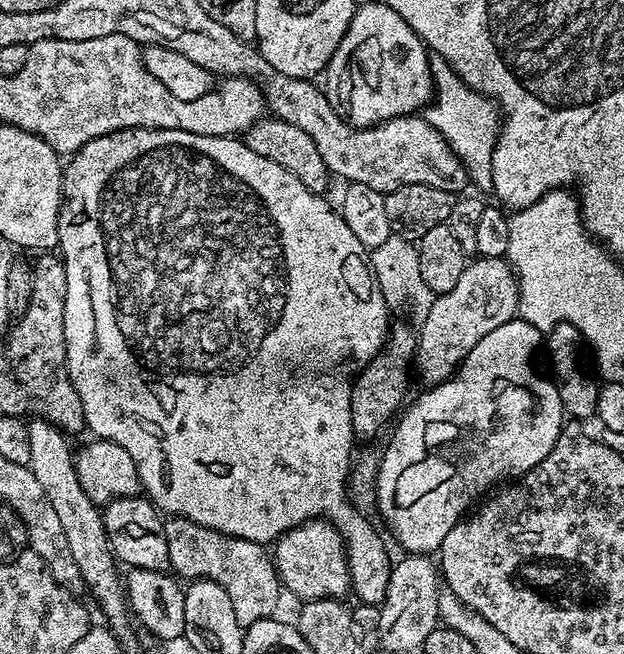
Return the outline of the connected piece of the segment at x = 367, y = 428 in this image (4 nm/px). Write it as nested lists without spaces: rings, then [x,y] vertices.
[[[393,323],[390,328],[390,339],[386,346],[381,348],[380,353],[366,367],[362,368],[359,376],[353,380],[350,418],[352,419],[352,431],[359,439],[361,436],[362,439],[368,440],[371,436],[378,435],[384,427],[387,429],[393,423],[397,413],[405,407],[406,401],[409,399],[408,363],[411,360],[413,363],[417,352],[418,336],[414,328],[408,324]]]

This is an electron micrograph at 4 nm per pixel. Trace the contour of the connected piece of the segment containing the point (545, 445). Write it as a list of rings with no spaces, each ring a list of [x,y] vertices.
[[[519,318],[510,322],[502,322],[502,326],[490,330],[490,334],[486,334],[486,338],[482,338],[482,342],[478,342],[478,346],[474,346],[474,350],[470,350],[470,354],[460,363],[460,367],[456,369],[456,373],[449,380],[444,380],[441,384],[435,385],[429,390],[424,390],[428,392],[422,393],[416,401],[413,399],[403,409],[399,419],[395,421],[394,427],[391,429],[391,432],[393,431],[392,437],[388,440],[388,449],[385,450],[384,456],[382,452],[378,460],[375,507],[380,508],[381,518],[388,523],[389,530],[396,535],[396,540],[404,547],[403,551],[405,553],[435,553],[439,549],[442,538],[446,538],[446,534],[450,534],[450,530],[454,530],[454,526],[459,520],[465,519],[466,513],[489,491],[487,488],[491,484],[500,486],[513,478],[524,476],[531,468],[538,466],[538,462],[542,462],[542,458],[546,458],[546,454],[550,454],[550,450],[554,450],[554,442],[558,442],[558,434],[566,423],[566,413],[562,406],[562,398],[558,398],[556,384],[549,377],[548,381],[546,377],[539,376],[536,373],[535,366],[532,365],[532,355],[535,354],[536,347],[539,344],[541,347],[542,334],[537,328],[530,326],[530,322]]]

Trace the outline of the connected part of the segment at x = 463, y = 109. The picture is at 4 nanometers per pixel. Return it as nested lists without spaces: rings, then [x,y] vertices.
[[[437,55],[430,59],[434,95],[426,109],[426,119],[434,130],[446,138],[446,142],[456,152],[456,157],[464,164],[468,179],[473,185],[481,184],[485,190],[492,187],[492,155],[496,139],[500,137],[502,113],[493,97],[475,92],[453,70],[445,60]]]

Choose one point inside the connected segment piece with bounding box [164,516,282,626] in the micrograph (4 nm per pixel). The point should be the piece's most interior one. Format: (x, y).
(246, 570)

